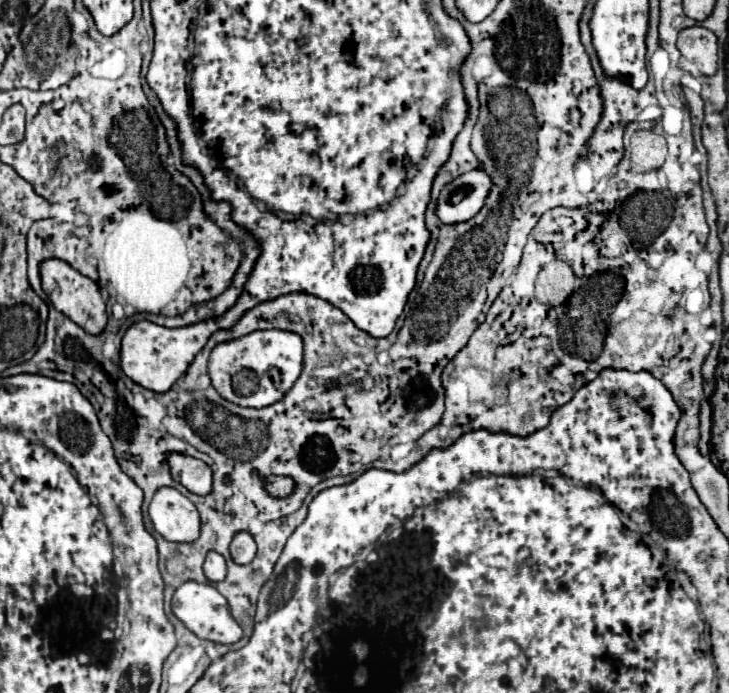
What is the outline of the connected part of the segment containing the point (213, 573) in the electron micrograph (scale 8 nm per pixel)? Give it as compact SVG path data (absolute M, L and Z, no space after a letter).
M211 551L211 553L207 555L203 569L205 569L207 579L213 581L213 583L215 583L215 581L223 581L223 579L227 577L227 565L225 565L225 559L223 559L223 555L219 555L217 551Z

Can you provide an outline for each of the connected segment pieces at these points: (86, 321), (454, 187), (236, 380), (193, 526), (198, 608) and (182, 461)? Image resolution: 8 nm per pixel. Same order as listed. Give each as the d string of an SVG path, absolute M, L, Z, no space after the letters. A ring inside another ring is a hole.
M47 259L41 263L41 281L43 281L43 291L47 293L49 301L53 303L53 307L57 311L61 311L71 321L75 321L79 327L83 327L89 335L101 335L105 331L107 321L109 321L107 301L101 295L95 281L81 275L71 265L67 265L65 261L59 261L59 259Z
M473 169L469 173L459 175L451 185L445 185L437 199L437 217L445 225L455 225L469 221L479 213L483 201L489 193L491 179L483 169Z
M253 331L241 339L219 343L209 357L209 377L215 391L241 407L267 407L283 399L301 373L303 343L289 331Z
M161 487L149 505L149 517L157 533L167 541L191 543L199 537L201 521L197 507L175 487Z
M183 583L173 595L173 613L199 639L207 639L213 643L237 643L243 637L243 629L229 613L227 599L209 583Z
M169 453L167 465L171 469L171 477L191 493L207 495L211 491L211 469L203 461L183 453Z

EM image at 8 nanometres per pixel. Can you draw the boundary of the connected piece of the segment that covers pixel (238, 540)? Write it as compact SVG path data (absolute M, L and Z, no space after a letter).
M239 531L233 537L233 541L231 541L231 557L233 557L235 563L239 563L239 565L251 563L253 557L255 557L255 551L257 551L255 539L247 531Z

